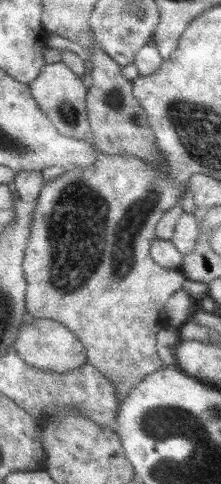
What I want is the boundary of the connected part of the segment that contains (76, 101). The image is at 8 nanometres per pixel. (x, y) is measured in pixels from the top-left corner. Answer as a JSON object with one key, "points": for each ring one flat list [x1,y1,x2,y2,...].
{"points":[[62,61,45,64,29,87,40,110,53,122,60,134,70,138,89,139,91,130,86,104,88,88,69,66]]}

